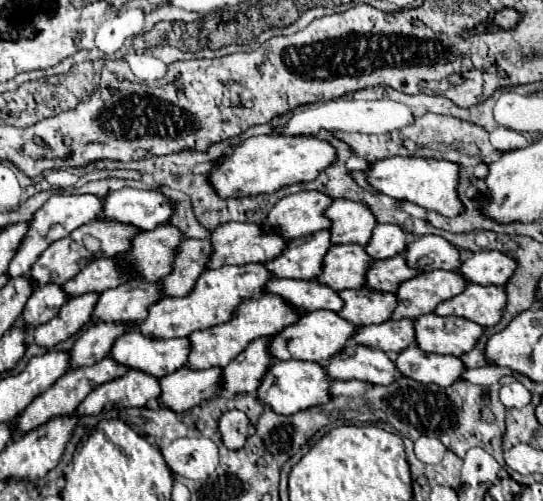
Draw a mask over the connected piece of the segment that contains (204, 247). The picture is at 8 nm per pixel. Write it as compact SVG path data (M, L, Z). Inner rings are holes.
M185 239L173 255L173 273L161 279L161 293L167 297L185 297L197 277L203 273L207 257L211 253L209 239Z

